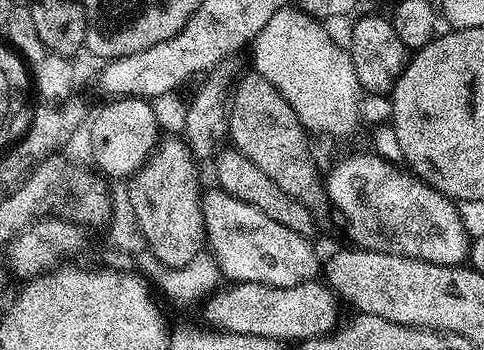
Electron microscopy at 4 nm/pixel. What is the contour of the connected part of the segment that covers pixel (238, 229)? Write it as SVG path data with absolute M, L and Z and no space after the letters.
M212 188L212 192L204 191L201 196L207 231L205 244L216 269L220 273L223 271L228 281L284 288L306 284L320 273L321 256L319 260L314 246L306 237L293 234L289 226L273 222L273 218L261 214L261 210L233 198L222 188Z

